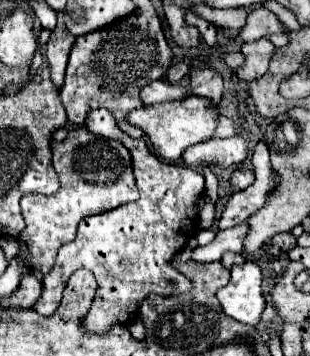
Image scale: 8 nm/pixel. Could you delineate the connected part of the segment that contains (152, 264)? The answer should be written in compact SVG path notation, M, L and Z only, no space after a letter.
M94 110L86 120L86 128L98 136L118 138L126 142L132 154L140 198L98 216L88 216L80 222L76 238L58 250L52 270L44 276L42 294L34 310L38 314L54 314L62 300L62 290L68 278L76 270L86 268L94 272L98 288L92 306L80 324L90 334L106 334L118 324L134 324L138 320L140 304L148 294L170 296L184 294L194 288L190 278L174 270L172 260L198 232L198 202L204 194L204 176L198 168L162 162L150 150L146 140L134 140L122 132L108 110Z

